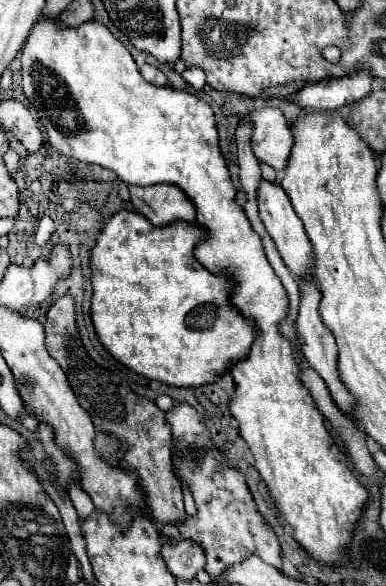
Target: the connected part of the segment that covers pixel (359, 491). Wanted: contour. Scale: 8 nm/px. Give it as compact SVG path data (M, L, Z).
M40 18L22 48L22 90L38 114L50 146L58 152L104 166L118 174L126 184L152 186L176 184L196 204L196 222L208 230L208 238L196 246L196 258L212 272L230 274L236 284L232 304L250 316L258 328L258 336L246 360L236 362L230 370L236 382L236 396L230 400L230 412L240 422L240 436L246 440L260 478L268 486L270 496L280 508L284 520L294 528L298 544L314 558L326 564L342 564L342 550L350 546L354 524L368 500L366 488L356 480L348 468L348 458L332 442L326 430L324 416L318 412L310 392L298 380L298 364L294 360L292 344L280 336L278 322L286 316L288 296L268 264L260 236L250 228L250 222L240 206L234 204L236 188L230 182L226 162L218 148L218 132L212 108L196 96L174 90L170 86L154 86L146 82L130 54L130 50L98 20L88 20L80 26L60 26L56 18Z

